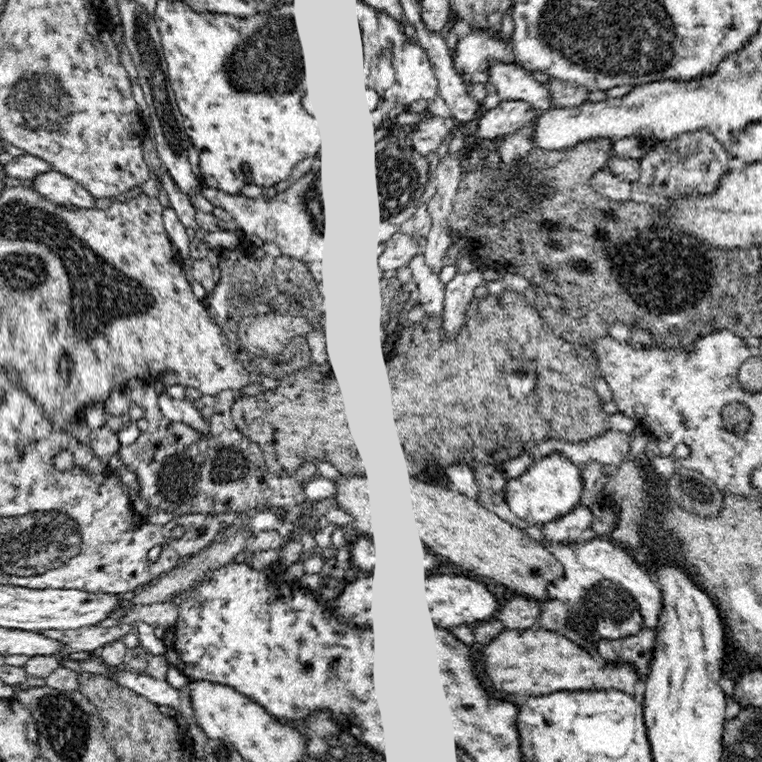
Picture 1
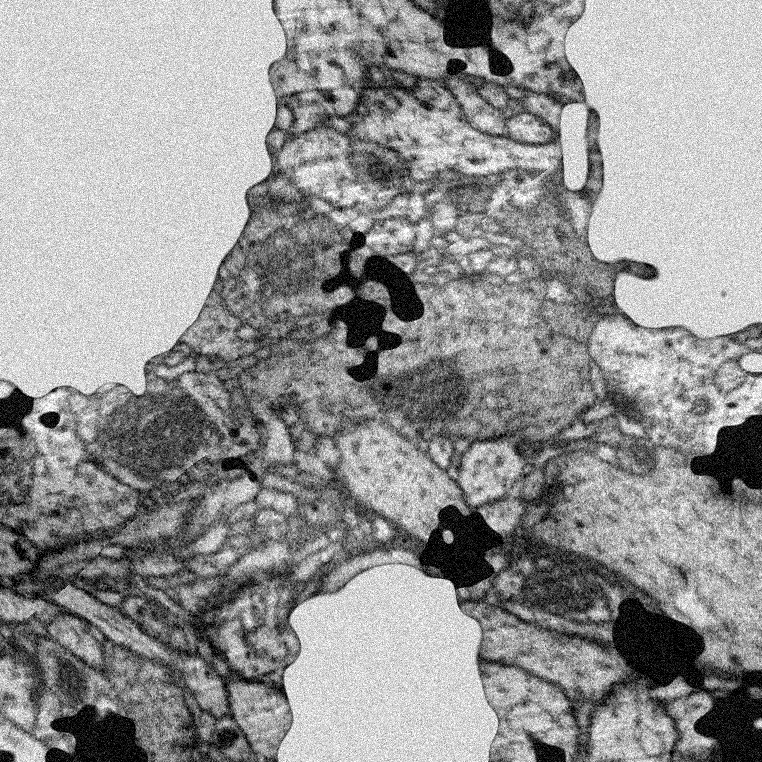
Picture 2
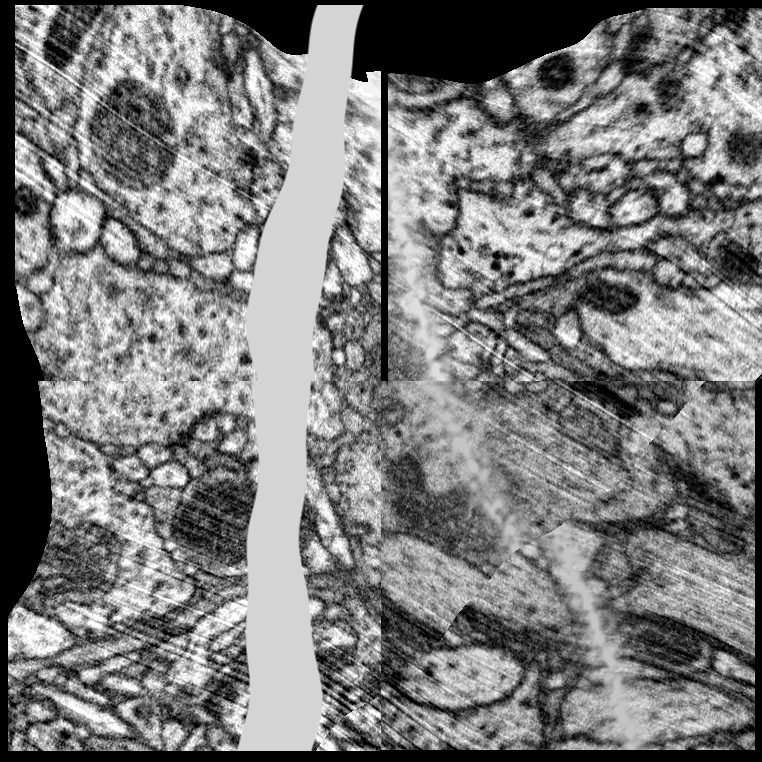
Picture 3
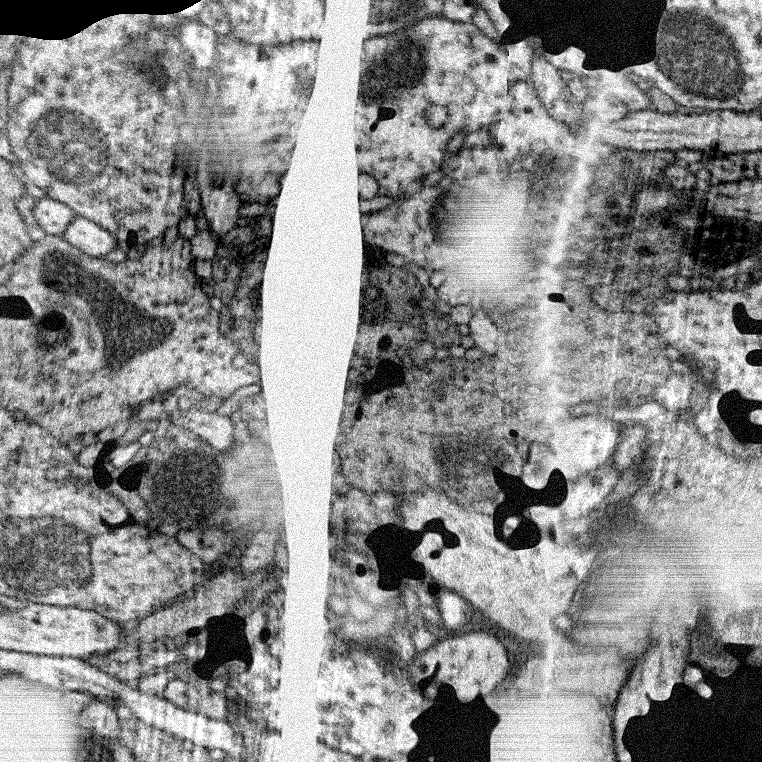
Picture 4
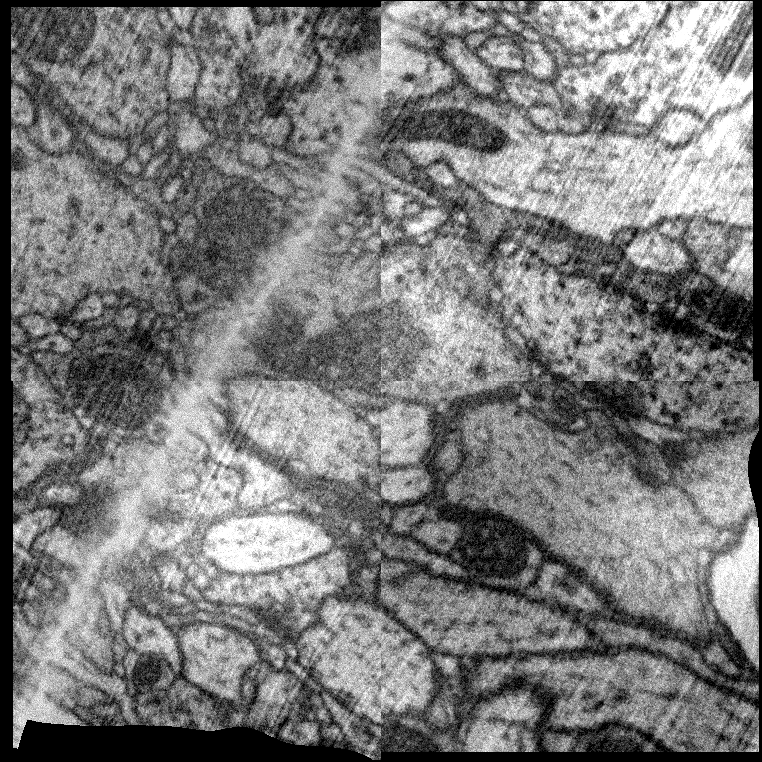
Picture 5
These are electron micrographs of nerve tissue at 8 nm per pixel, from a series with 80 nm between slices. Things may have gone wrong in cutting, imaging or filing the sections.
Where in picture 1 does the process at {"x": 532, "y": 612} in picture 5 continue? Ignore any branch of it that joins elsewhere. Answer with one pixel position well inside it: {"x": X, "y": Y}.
{"x": 524, "y": 663}

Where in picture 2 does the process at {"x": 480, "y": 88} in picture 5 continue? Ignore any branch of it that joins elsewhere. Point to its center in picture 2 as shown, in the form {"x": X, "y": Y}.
{"x": 484, "y": 117}

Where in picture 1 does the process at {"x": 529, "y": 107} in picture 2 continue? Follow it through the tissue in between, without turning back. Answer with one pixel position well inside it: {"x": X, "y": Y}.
{"x": 513, "y": 82}

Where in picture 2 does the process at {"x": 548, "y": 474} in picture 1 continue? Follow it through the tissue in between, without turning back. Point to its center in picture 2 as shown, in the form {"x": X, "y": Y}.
{"x": 485, "y": 470}

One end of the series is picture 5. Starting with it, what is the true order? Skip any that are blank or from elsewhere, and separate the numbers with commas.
5, 3, 2, 4, 1

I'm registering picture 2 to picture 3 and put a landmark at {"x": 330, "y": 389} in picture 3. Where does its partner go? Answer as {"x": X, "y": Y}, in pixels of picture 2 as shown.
{"x": 223, "y": 316}

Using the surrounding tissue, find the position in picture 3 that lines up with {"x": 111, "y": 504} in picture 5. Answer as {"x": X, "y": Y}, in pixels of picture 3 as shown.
{"x": 186, "y": 637}

